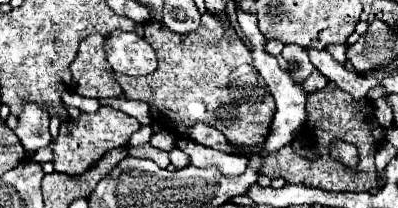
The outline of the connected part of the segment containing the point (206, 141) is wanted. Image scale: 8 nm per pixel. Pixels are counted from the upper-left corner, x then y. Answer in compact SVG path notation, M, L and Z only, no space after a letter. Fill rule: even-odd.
M196 122L196 126L192 126L188 130L188 138L202 144L202 146L208 146L208 148L214 148L214 150L220 150L220 152L226 152L226 154L240 154L240 156L252 156L256 152L262 150L262 144L256 144L256 146L246 146L246 148L236 148L232 146L230 142L226 142L224 134L204 122Z

